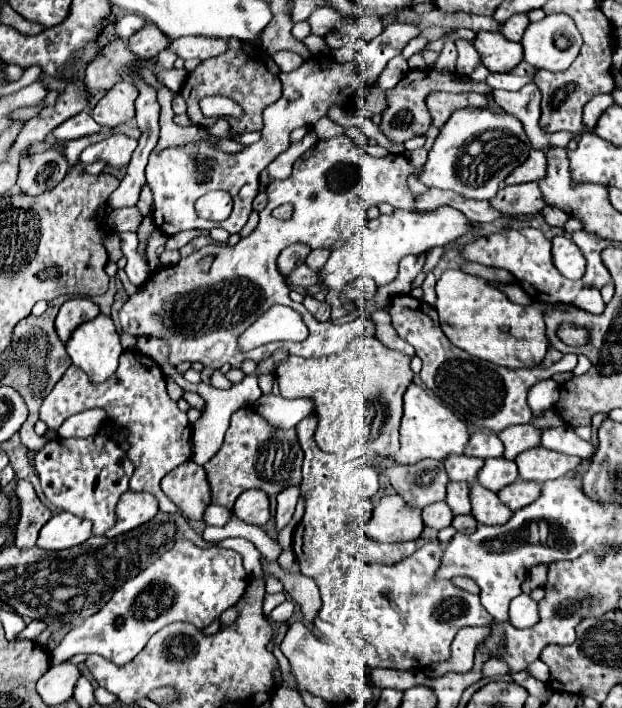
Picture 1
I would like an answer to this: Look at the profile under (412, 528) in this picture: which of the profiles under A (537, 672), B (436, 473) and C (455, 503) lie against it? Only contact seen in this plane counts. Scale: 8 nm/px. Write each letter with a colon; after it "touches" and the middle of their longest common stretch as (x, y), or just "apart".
A: apart
B: touches (406, 502)
C: apart

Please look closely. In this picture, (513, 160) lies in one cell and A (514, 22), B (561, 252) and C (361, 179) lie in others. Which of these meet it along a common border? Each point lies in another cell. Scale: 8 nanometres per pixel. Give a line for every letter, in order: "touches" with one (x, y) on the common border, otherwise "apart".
A: apart
B: apart
C: touches (459, 194)

